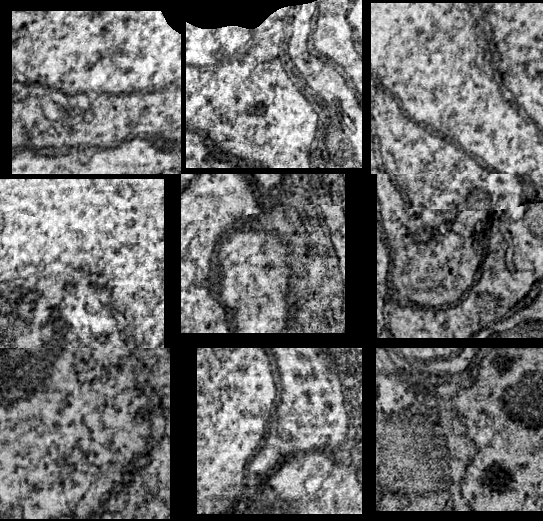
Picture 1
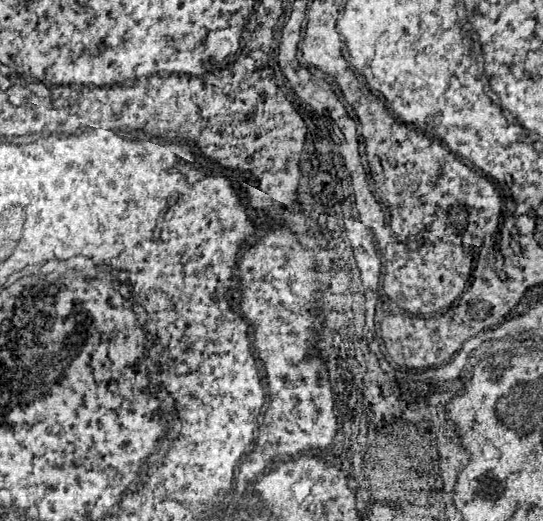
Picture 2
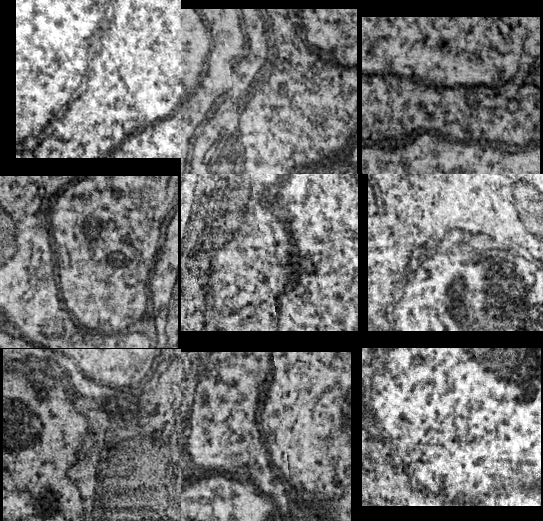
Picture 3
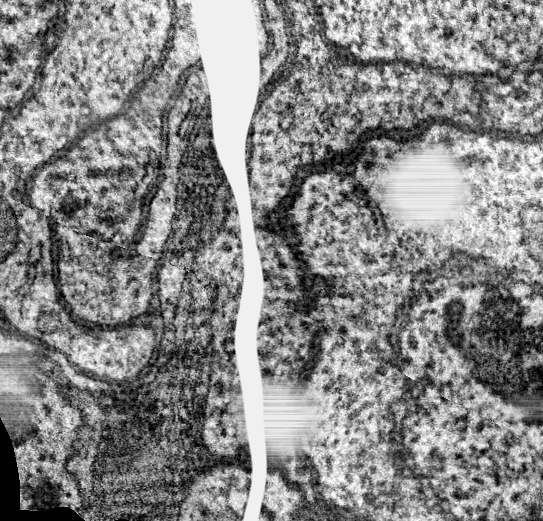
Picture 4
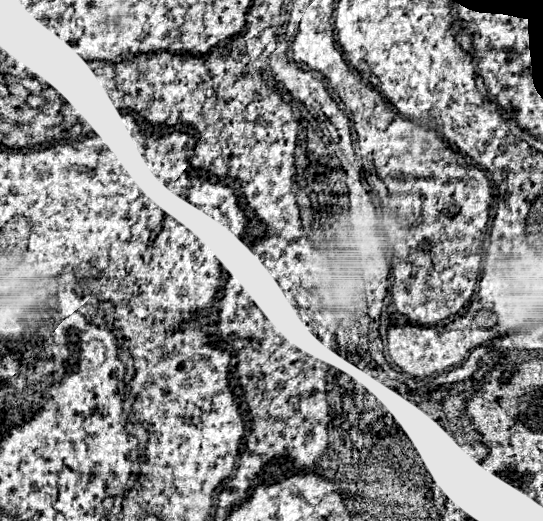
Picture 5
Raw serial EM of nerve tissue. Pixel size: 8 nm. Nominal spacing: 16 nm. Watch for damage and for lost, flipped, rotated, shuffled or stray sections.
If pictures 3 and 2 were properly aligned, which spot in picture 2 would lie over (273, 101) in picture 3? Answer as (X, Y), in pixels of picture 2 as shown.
(271, 109)

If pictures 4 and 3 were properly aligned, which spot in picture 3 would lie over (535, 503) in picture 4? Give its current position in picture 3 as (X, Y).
(497, 468)

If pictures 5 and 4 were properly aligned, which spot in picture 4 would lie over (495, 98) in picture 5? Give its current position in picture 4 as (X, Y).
(24, 97)

